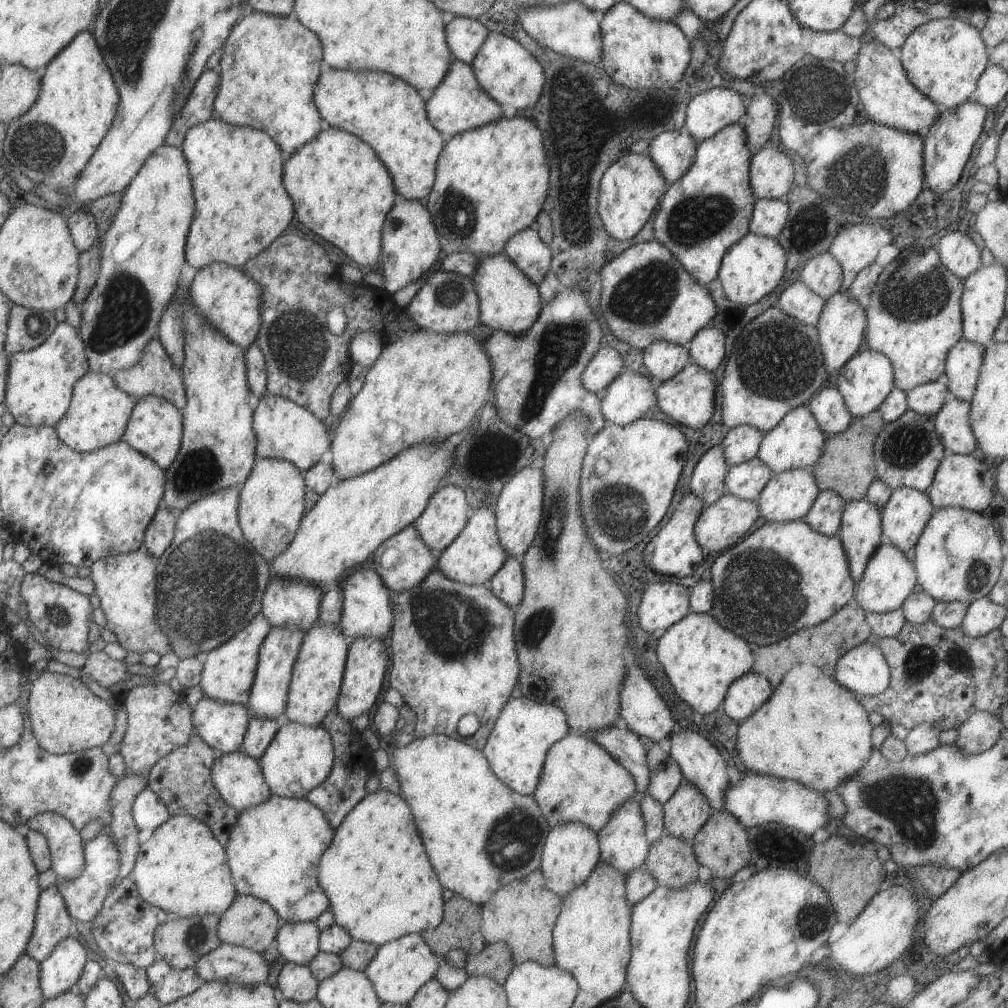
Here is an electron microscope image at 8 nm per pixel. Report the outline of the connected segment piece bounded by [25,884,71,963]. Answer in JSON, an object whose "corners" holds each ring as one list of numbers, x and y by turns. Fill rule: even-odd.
{"corners":[[56,884,41,890,37,899,34,927,25,954,40,963,58,942,68,936,70,924,71,918]]}

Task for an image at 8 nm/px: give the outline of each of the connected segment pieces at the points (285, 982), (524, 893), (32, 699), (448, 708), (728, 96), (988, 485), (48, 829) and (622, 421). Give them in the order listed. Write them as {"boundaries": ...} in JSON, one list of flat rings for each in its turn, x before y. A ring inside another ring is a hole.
{"boundaries":[[[286,961,278,974,278,987,283,999,306,1003,316,998,318,980,307,965]],[[539,868,519,880,497,889,487,902,480,905,480,933,487,944,505,942,510,948,514,964,535,961,541,966,554,965,552,930,560,911,561,897,545,888]],[[41,671,28,688,28,717,37,744,49,754,60,755,101,747,113,730,115,708,99,699,79,678]],[[437,568,431,569,414,587,391,593,390,607,393,620,386,639,391,658,389,684,400,693,402,702,415,712,415,737,444,734,481,751,499,711,518,682,514,609,503,604,483,585,452,581],[464,714,474,714,479,722,475,733,468,737,457,733,457,720]],[[719,87,704,90,689,101,683,129,697,142,702,141,724,126,739,122,745,104,734,90]],[[945,452,926,493,936,509,959,507,976,513,989,512,988,504,993,496,993,485,996,484,994,477,983,461,973,458,971,455]],[[47,811,26,820,24,830,34,830,46,838,51,868,57,880,73,880,83,868,83,842,79,831,60,814]],[[623,370,621,375,611,381,599,398,604,420,616,425,626,425,640,419,647,414,647,410,656,406,656,394,649,383,649,376,627,370]]]}

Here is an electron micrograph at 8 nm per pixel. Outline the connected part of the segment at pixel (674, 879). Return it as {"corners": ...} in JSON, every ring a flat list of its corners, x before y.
{"corners":[[664,832,648,847,644,862,659,885,678,889,697,881,699,864,691,841]]}

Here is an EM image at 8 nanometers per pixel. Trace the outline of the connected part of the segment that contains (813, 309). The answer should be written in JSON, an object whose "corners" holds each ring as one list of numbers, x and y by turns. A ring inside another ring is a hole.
{"corners":[[801,280,792,282,779,293,778,307,807,326,816,326,823,305,824,300,808,289]]}

